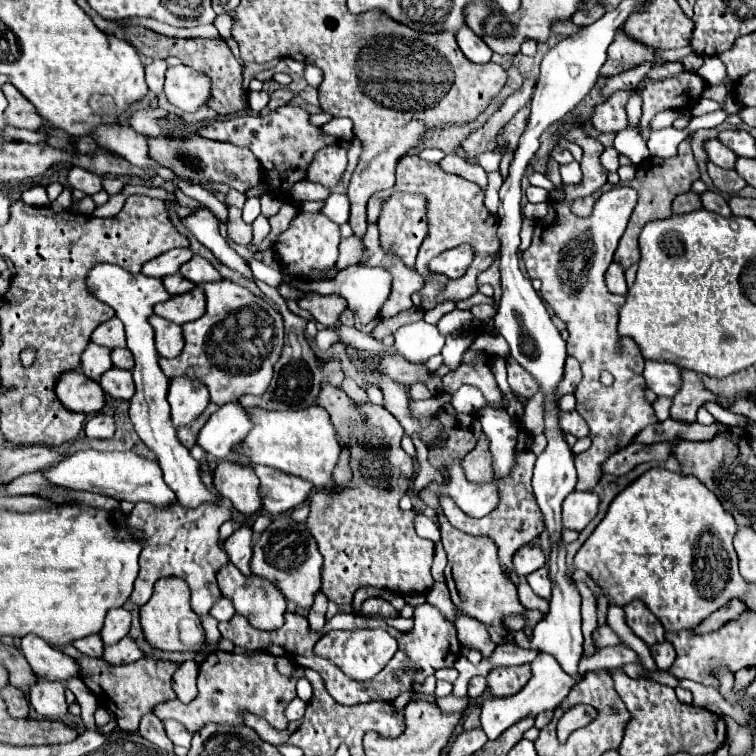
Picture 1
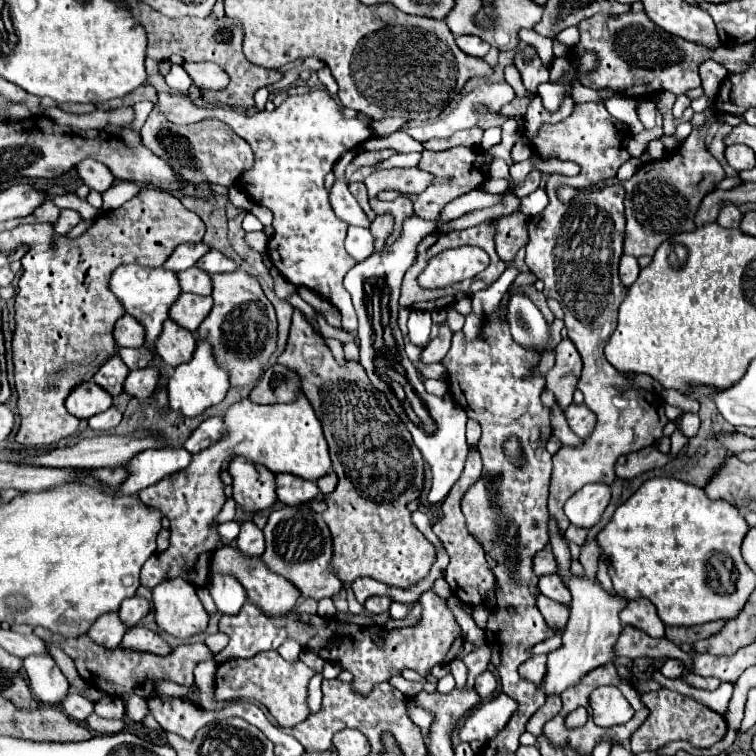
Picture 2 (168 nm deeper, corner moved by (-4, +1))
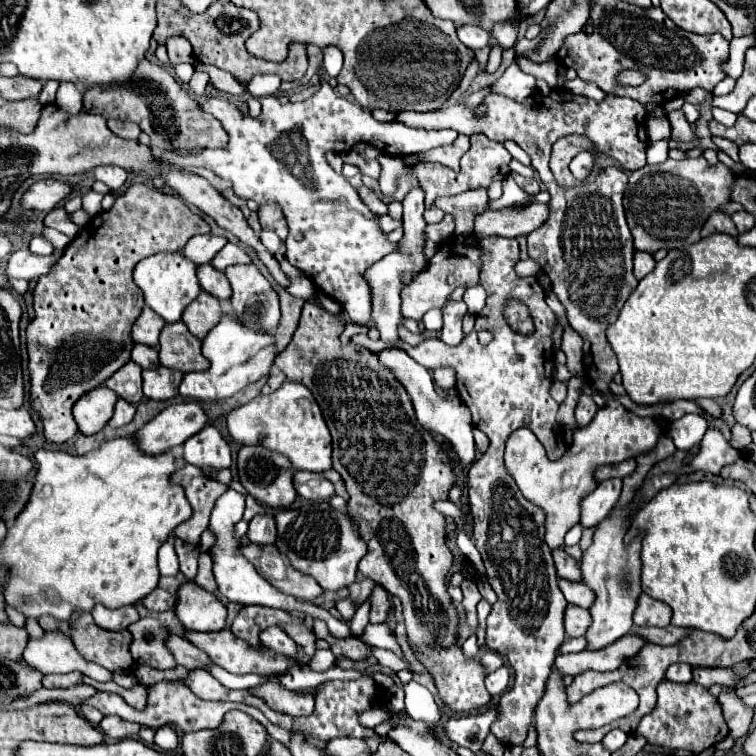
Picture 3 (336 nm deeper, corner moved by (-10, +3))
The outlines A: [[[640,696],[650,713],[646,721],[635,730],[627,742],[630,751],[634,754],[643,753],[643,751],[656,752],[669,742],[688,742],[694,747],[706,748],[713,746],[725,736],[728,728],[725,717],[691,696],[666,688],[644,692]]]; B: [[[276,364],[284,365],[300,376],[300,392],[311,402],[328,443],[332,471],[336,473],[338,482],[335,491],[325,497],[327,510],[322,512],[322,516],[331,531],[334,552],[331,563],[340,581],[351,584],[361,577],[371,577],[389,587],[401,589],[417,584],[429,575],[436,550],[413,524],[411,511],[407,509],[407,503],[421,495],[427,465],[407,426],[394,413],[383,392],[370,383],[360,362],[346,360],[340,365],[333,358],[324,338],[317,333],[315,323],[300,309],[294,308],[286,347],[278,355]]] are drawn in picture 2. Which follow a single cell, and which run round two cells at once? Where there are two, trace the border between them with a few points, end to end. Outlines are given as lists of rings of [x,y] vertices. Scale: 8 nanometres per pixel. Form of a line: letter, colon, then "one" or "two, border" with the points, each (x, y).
A: one
B: one

